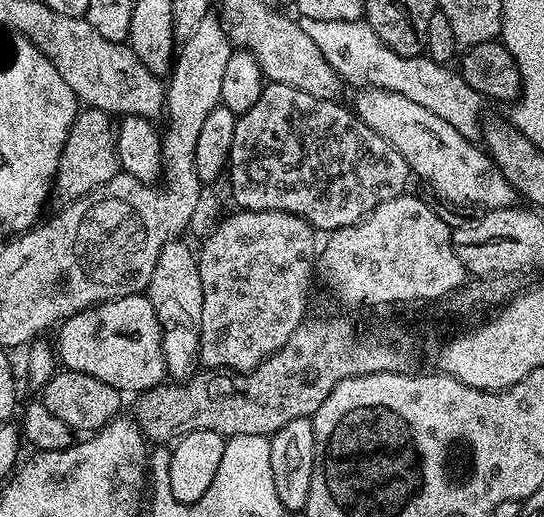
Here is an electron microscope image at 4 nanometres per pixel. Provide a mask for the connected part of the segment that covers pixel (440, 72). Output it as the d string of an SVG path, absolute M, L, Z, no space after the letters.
M300 18L298 22L301 29L305 29L305 33L309 33L313 39L313 45L321 49L325 61L329 61L339 78L348 84L359 83L363 87L380 87L401 93L401 97L409 97L409 101L425 105L429 113L437 113L441 121L449 121L449 125L453 125L453 129L457 129L457 133L466 139L474 140L480 134L479 114L483 111L485 100L462 79L458 70L450 71L450 66L435 63L426 54L397 54L381 41L381 37L377 37L377 33L365 21L313 21Z

